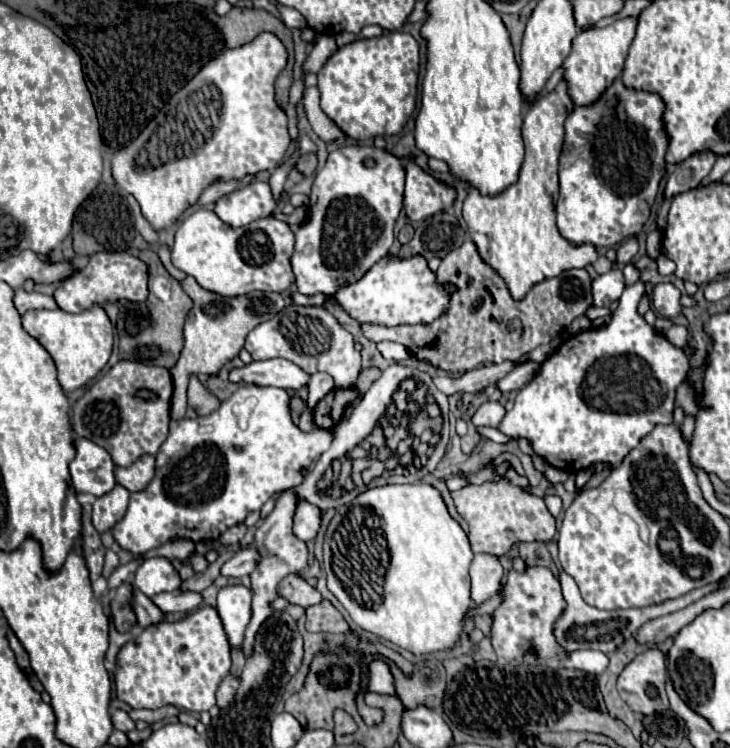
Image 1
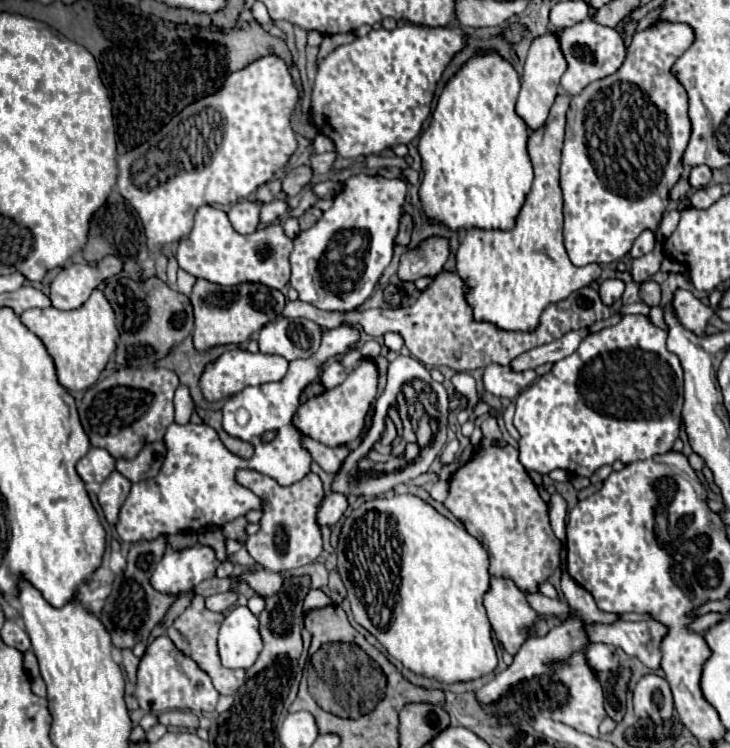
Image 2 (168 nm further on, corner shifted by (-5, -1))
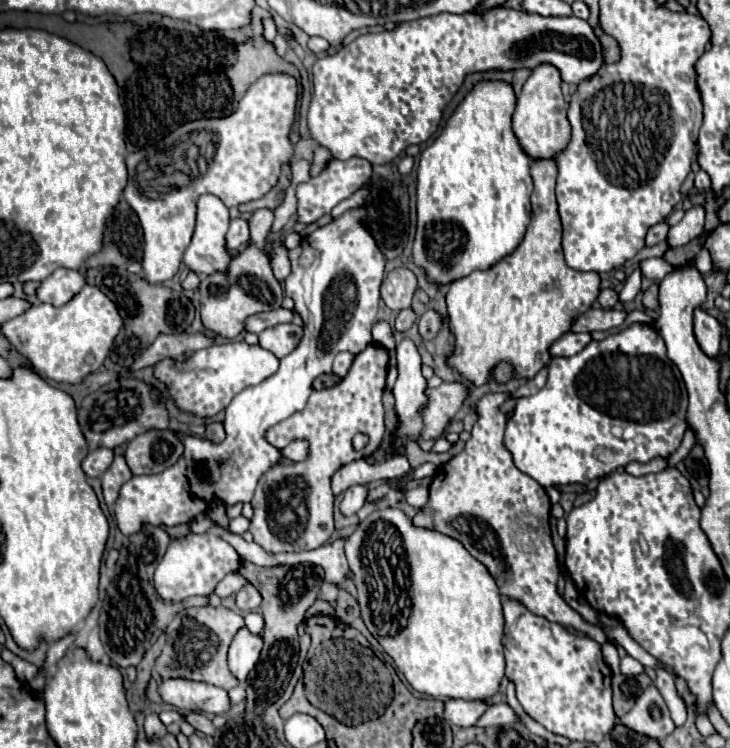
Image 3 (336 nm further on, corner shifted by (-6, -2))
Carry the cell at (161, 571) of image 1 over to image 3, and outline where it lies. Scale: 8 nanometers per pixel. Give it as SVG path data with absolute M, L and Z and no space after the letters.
M213 532L205 534L187 534L185 538L171 540L161 564L155 570L155 588L157 592L171 602L185 600L189 596L211 596L217 582L239 568L239 554L231 544L227 544L223 538L219 538Z

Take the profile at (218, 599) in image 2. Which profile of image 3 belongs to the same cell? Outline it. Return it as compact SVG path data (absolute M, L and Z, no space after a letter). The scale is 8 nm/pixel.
M247 584L247 586L243 586L243 588L235 594L235 604L237 604L237 608L243 610L243 612L257 610L257 608L259 608L259 592L257 592L251 584Z

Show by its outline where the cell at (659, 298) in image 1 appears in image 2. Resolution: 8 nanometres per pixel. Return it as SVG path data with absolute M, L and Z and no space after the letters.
M684 289L674 293L672 305L674 305L674 311L676 311L680 323L686 329L690 329L694 335L702 337L704 329L708 325L708 319L712 317L714 311L708 305L704 305L702 301L698 301L690 291L684 291Z

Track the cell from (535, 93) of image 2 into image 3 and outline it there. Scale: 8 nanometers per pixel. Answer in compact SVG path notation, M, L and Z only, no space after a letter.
M539 64L531 70L531 76L523 84L523 90L517 98L517 108L513 114L513 130L519 138L521 148L531 158L557 156L569 140L569 122L567 106L561 94L561 74L551 64Z

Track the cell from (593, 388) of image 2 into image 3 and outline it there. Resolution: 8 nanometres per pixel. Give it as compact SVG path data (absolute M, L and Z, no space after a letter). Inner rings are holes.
M631 324L627 326L625 330L617 332L617 334L611 334L603 340L591 340L579 354L575 356L569 356L569 358L553 358L551 364L549 364L549 376L547 376L547 382L545 386L533 394L533 396L525 396L525 398L519 398L517 404L515 404L515 412L513 416L509 418L507 422L507 430L505 430L505 446L507 450L513 454L513 462L515 466L529 474L533 480L537 480L541 486L553 486L553 484L587 484L595 478L601 478L617 468L623 468L627 466L629 462L649 462L651 458L655 456L671 456L681 440L683 440L683 424L685 422L685 412L687 412L687 390L685 390L685 384L683 384L683 378L681 378L681 372L677 370L677 366L667 358L667 352L665 352L665 342L663 338L657 334L657 330L653 330L651 326L647 324ZM613 426L621 426L623 428L623 436L621 438L615 438L611 434L611 428Z

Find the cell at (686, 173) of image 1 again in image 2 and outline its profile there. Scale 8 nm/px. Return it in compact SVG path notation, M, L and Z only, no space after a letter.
M700 165L700 167L694 167L694 169L690 171L690 185L692 185L694 189L706 187L710 181L712 181L712 169L710 169L710 167Z

